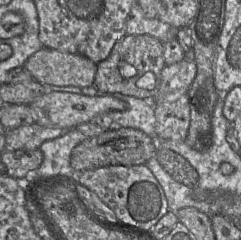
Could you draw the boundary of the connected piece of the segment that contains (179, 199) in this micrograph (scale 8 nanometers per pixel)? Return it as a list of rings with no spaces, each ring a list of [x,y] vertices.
[[[155,156],[151,157],[145,164],[161,185],[169,211],[177,213],[178,210],[184,207],[194,207],[206,214],[221,213],[221,204],[212,204],[209,201],[194,199],[192,188],[175,181],[164,170]]]

